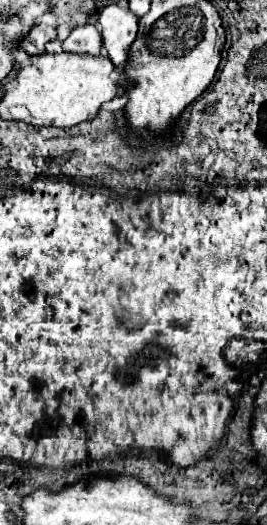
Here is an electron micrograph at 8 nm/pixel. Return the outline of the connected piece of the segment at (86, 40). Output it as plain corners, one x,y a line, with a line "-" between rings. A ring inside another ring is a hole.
85,24
85,26
75,28
61,46
65,52
81,52
81,54
97,56
101,50
101,44
103,44
101,32
95,26

